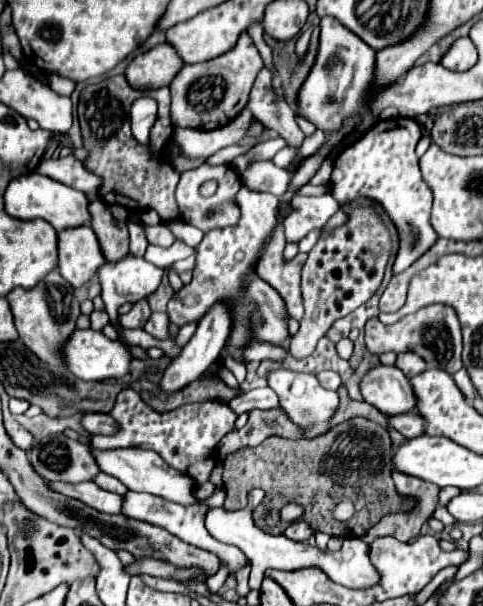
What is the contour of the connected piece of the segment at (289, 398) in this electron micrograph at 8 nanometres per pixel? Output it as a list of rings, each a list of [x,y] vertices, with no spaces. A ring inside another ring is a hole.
[[[287,369],[269,373],[267,383],[277,393],[279,407],[289,415],[291,421],[295,421],[299,427],[303,427],[307,431],[307,439],[327,431],[327,421],[339,403],[339,397],[335,391],[323,389],[321,383],[317,381],[317,377],[311,373],[295,373],[295,371],[287,371]]]

